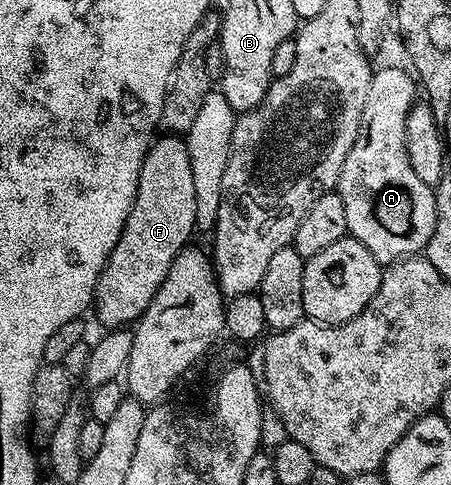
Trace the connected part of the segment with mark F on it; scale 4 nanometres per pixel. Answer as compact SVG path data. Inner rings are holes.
M177 134L158 135L143 158L143 170L139 170L135 202L131 206L131 214L127 214L123 234L119 234L119 242L115 242L115 250L111 250L97 288L93 291L92 307L97 308L98 322L106 324L104 327L109 330L136 322L147 310L147 306L151 306L151 298L155 298L159 286L163 286L163 278L167 278L171 262L175 262L177 255L192 241L189 239L196 228L195 181L191 175L191 158L187 154L185 141Z

